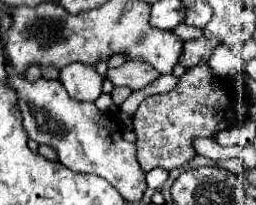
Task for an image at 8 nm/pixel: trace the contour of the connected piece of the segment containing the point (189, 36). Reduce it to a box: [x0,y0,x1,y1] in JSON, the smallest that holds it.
[172,24,202,42]

